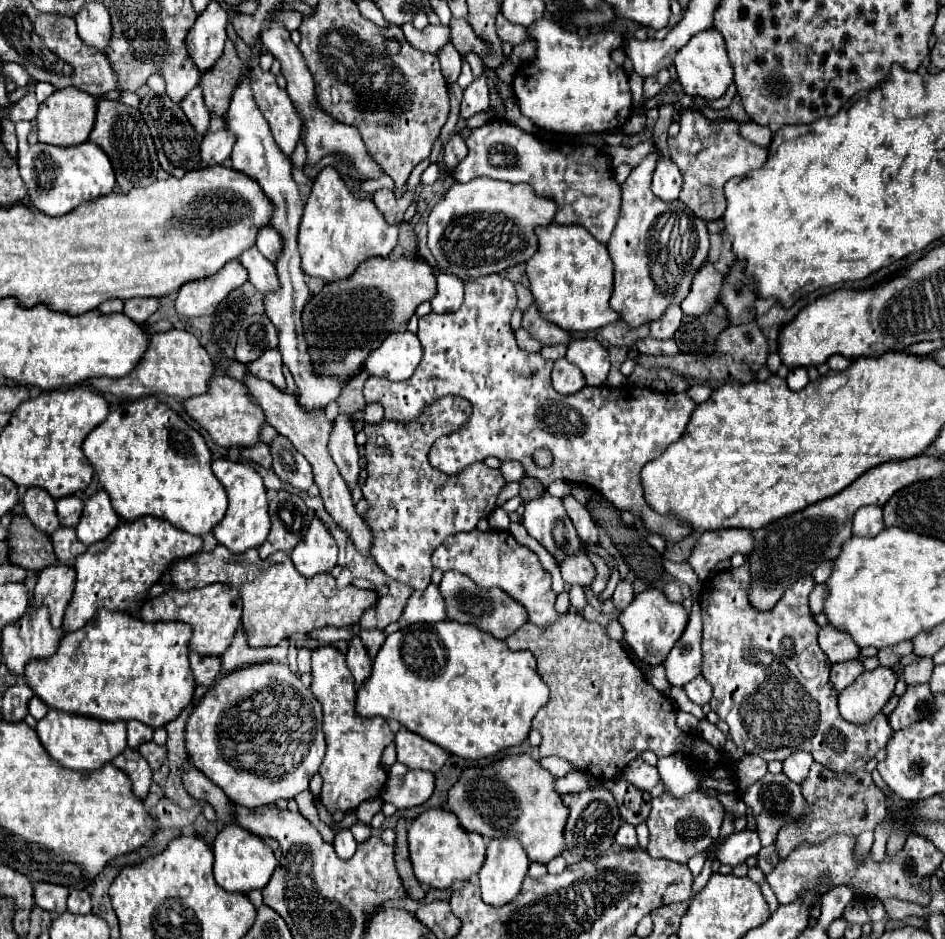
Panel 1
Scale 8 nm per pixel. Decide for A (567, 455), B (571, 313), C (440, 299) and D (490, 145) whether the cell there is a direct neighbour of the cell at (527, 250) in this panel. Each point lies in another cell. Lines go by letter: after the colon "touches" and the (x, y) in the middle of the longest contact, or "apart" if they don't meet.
A: touches (483, 275)
B: touches (536, 238)
C: touches (451, 273)
D: touches (515, 183)

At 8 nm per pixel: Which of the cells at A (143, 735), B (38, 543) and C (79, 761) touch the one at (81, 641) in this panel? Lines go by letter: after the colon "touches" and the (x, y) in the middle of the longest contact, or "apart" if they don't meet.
A: touches (142, 722)
B: apart
C: touches (86, 716)

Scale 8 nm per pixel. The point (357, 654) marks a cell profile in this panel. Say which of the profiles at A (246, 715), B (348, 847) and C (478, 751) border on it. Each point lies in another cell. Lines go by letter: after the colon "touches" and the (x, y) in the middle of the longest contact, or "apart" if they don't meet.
A: apart
B: apart
C: touches (369, 672)

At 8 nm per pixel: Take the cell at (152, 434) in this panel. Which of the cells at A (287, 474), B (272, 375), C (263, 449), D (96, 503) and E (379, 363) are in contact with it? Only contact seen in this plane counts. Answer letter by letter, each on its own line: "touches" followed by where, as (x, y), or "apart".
A: apart
B: apart
C: apart
D: touches (111, 502)
E: apart

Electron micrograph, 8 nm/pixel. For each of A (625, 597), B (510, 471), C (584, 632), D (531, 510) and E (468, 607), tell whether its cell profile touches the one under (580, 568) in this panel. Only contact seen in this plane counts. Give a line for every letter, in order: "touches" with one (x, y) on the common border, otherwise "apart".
A: apart
B: apart
C: apart
D: touches (572, 556)
E: apart

